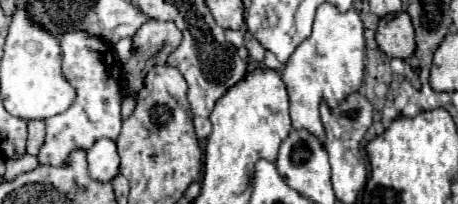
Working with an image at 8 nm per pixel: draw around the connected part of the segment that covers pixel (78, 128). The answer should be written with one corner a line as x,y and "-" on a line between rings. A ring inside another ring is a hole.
68,32
60,40
62,46
62,74
74,86
76,98
72,106
52,118
46,118
46,142
40,148
38,162
50,166
62,166
74,148
88,150
98,138
116,140
120,134
120,64
116,62
116,80
112,76
112,68
108,66
102,52
110,52
110,46
96,36
88,36
86,32

